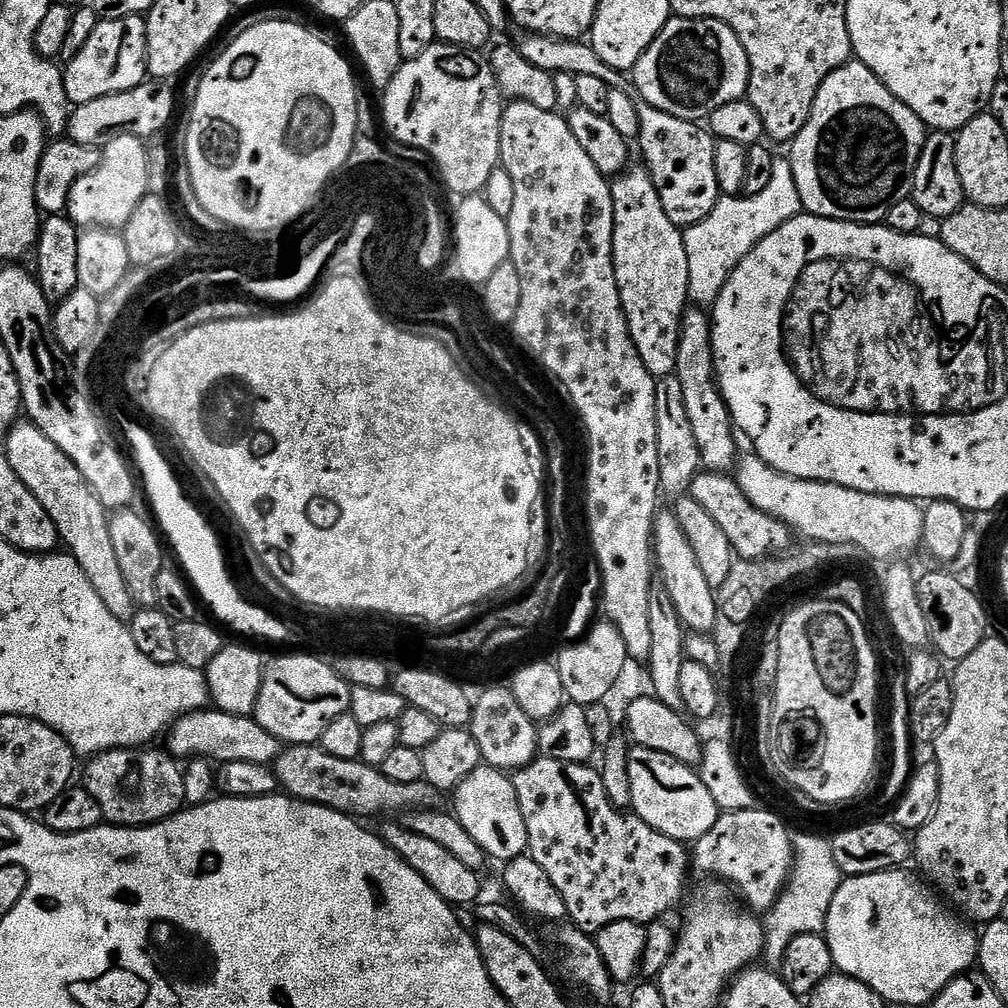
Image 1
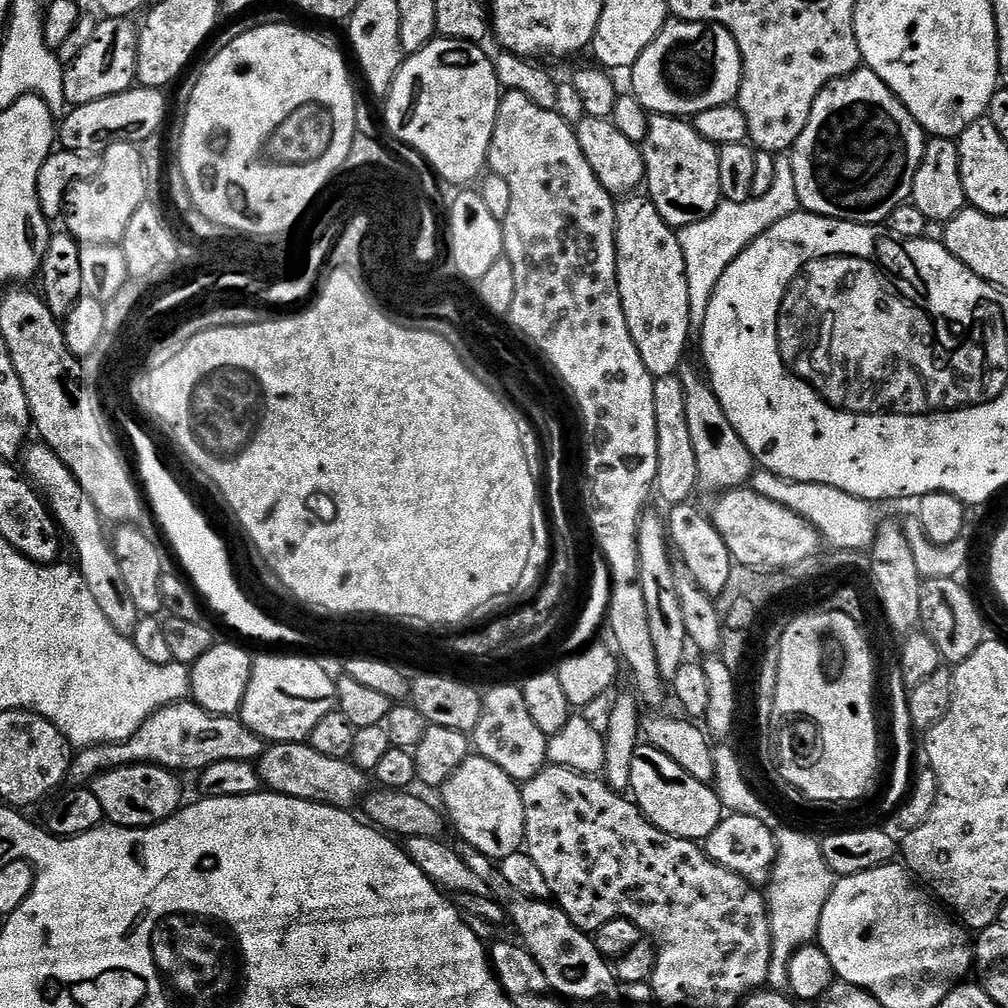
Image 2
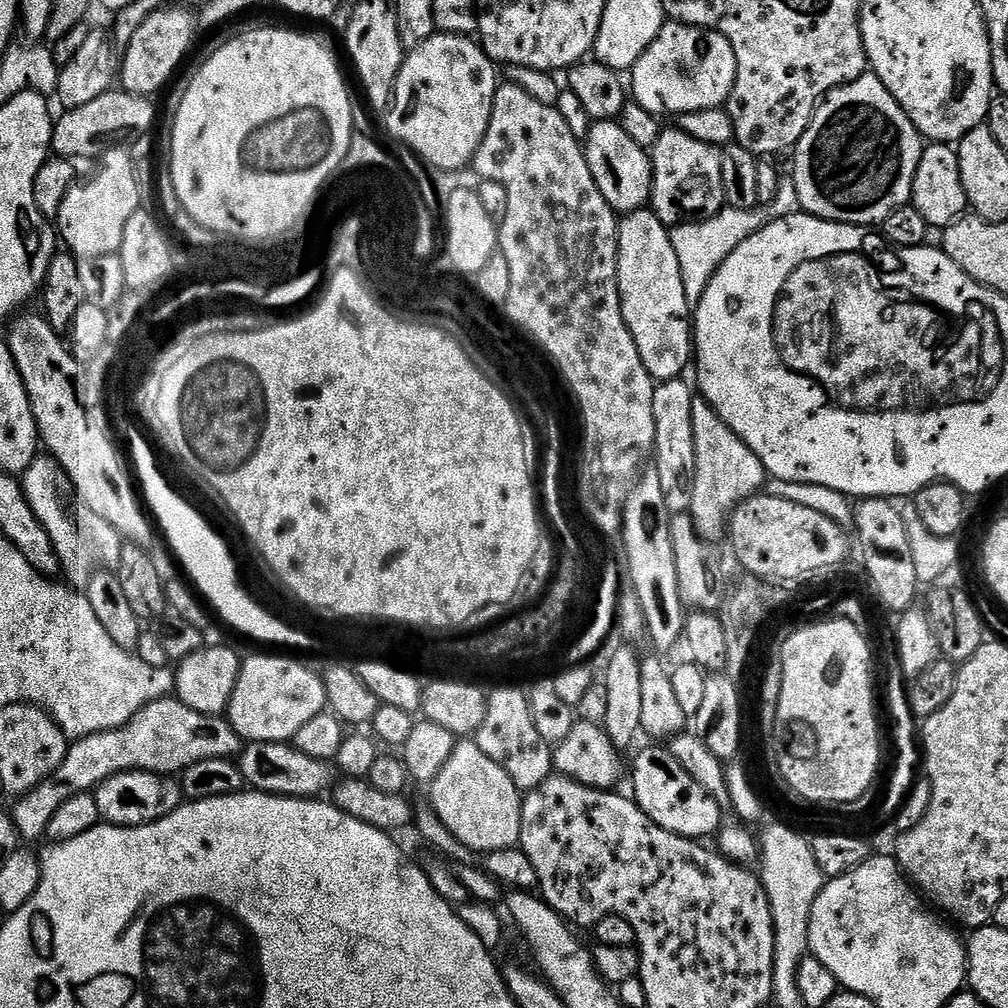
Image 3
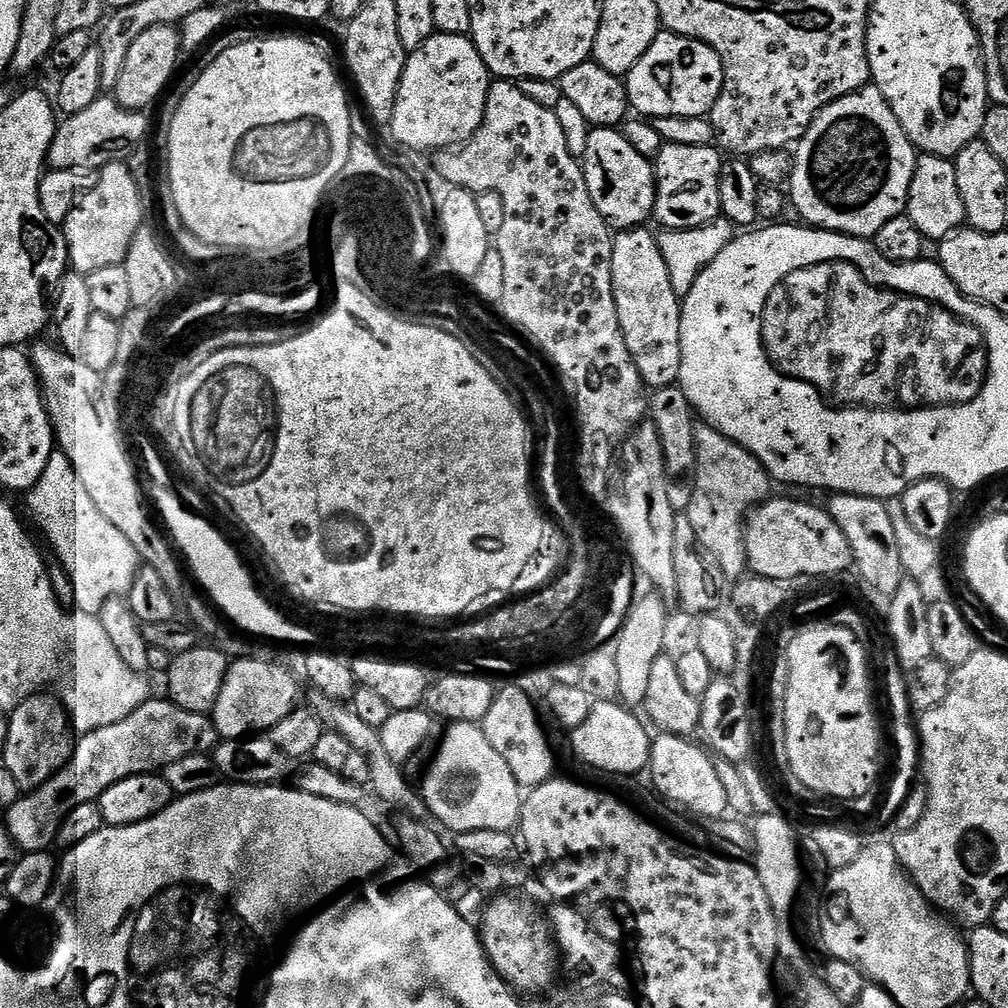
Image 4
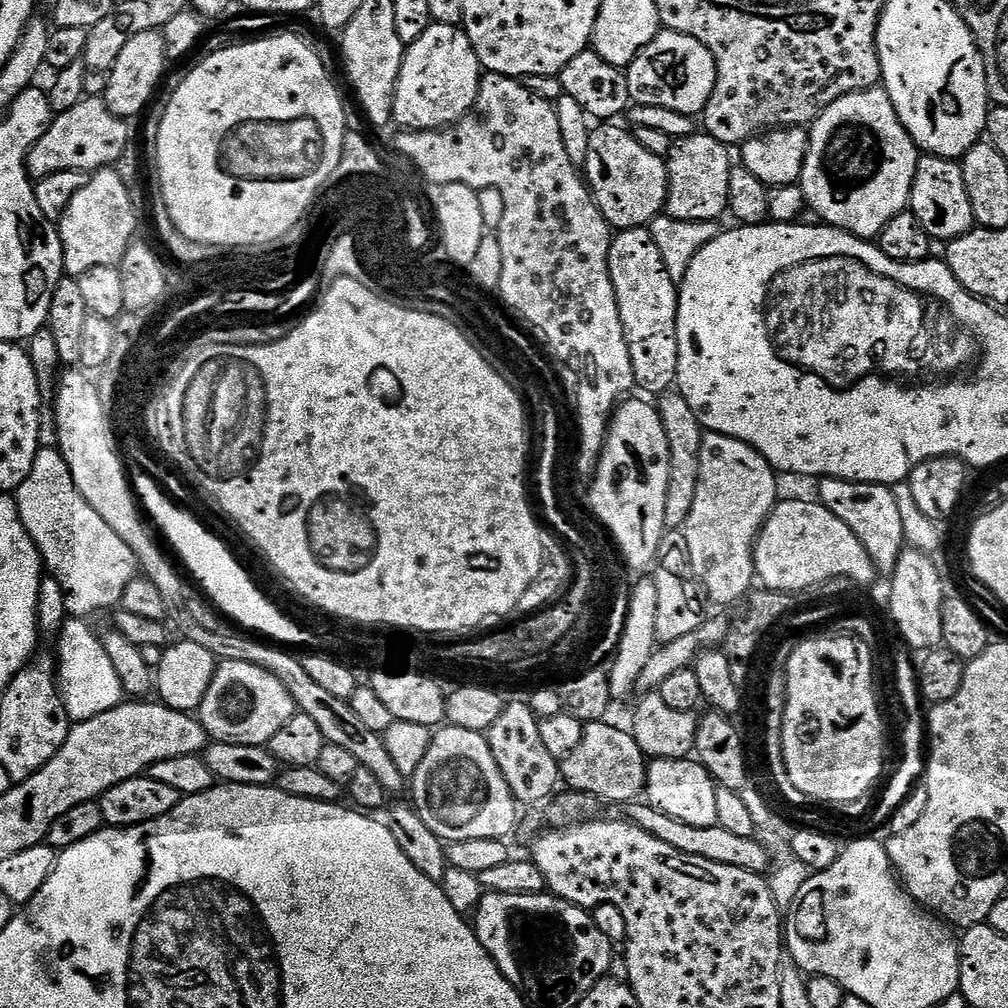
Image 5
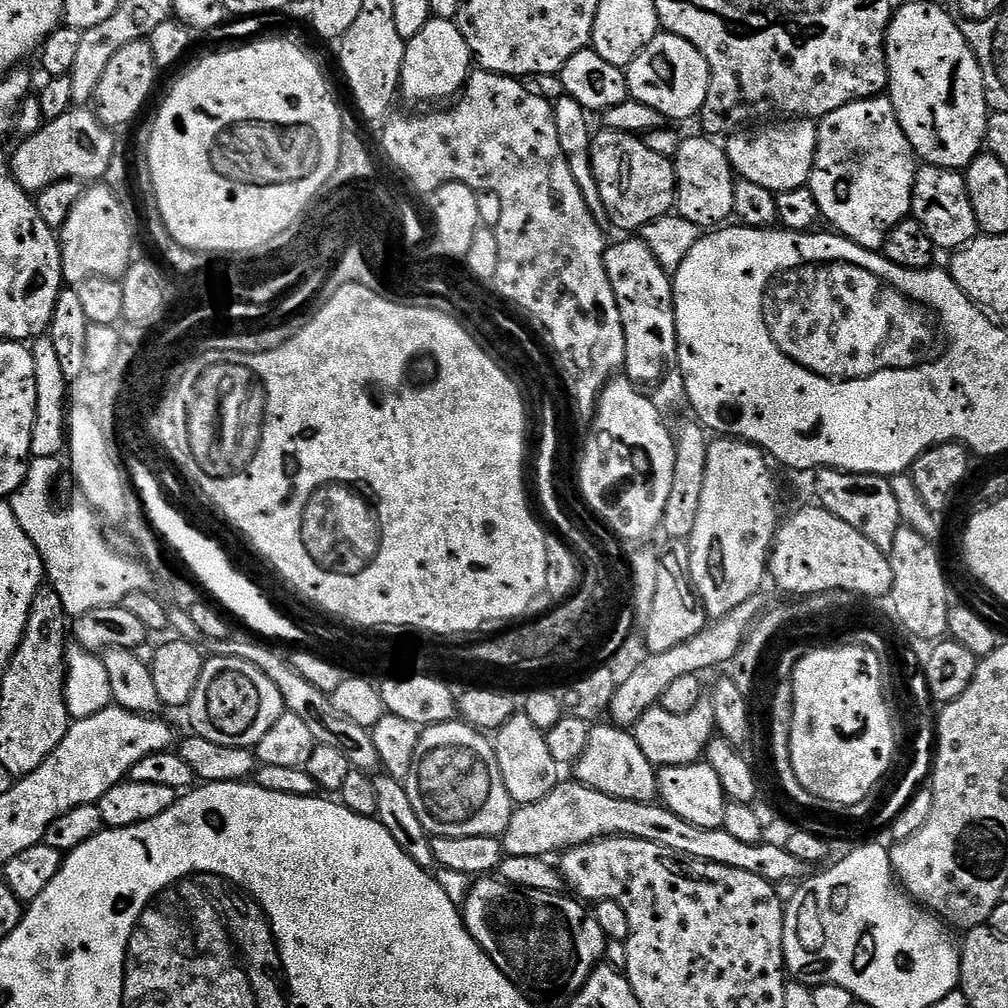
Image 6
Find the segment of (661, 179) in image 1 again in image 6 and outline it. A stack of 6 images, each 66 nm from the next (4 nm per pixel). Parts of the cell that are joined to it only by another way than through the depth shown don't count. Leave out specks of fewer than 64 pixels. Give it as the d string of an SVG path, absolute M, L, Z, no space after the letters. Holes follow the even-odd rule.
M707 135L681 139L680 149L675 154L676 165L676 206L675 211L686 222L694 222L701 230L712 230L724 226L733 219L734 190L737 177L728 161L728 153L720 148L715 139Z

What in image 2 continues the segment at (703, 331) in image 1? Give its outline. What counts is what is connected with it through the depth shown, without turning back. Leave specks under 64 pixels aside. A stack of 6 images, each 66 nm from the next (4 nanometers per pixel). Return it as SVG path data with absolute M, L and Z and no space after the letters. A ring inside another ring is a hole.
M685 367L679 373L680 381L684 387L684 397L686 398L686 426L690 426L690 442L694 442L694 458L698 460L697 481L708 488L713 488L713 493L719 494L728 491L729 488L742 488L749 483L754 471L754 461L750 450L738 438L734 426L726 418L718 398L712 393L711 387L695 372L694 369Z

